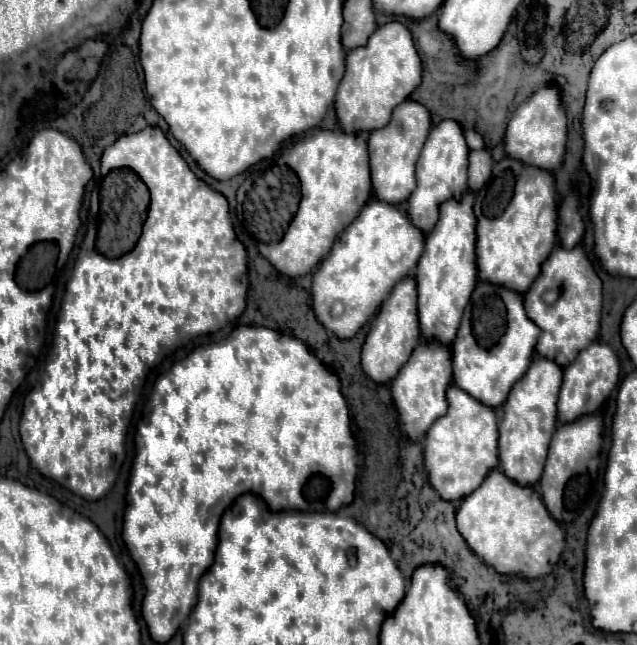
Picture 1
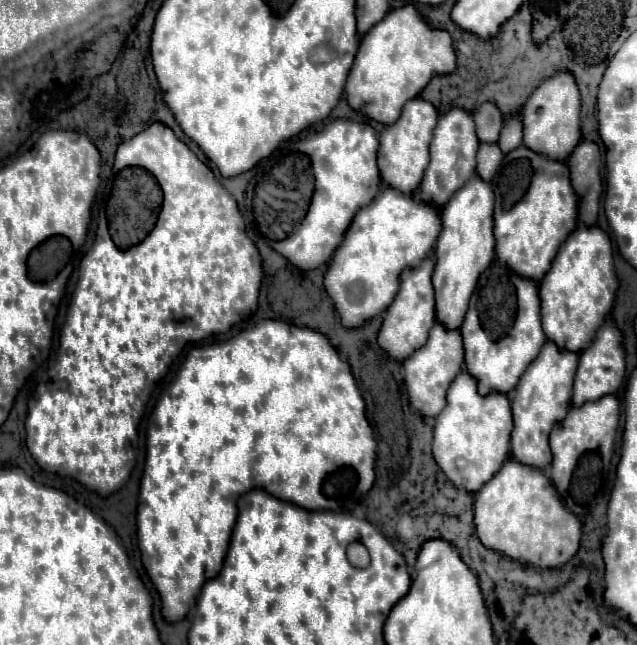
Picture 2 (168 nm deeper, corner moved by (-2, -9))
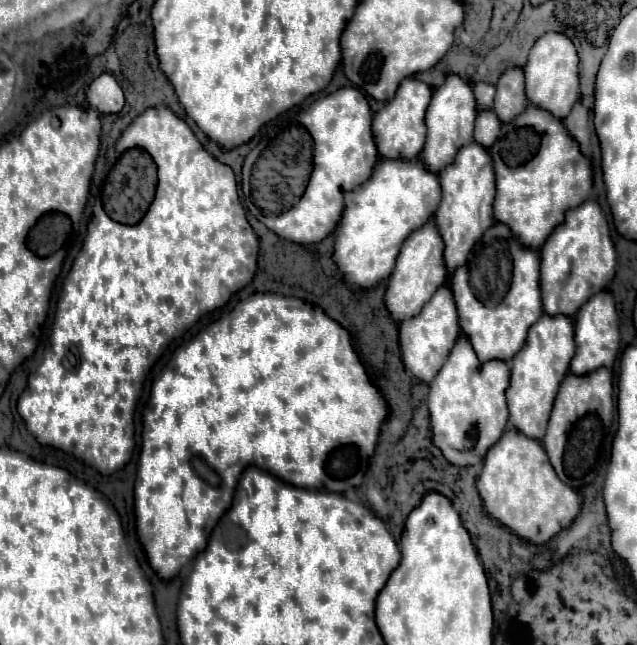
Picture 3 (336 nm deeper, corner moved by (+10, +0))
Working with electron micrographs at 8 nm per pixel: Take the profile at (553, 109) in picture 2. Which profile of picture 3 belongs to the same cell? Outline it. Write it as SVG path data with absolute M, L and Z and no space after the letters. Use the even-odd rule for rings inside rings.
M544 33L540 39L536 39L528 63L524 65L526 75L526 97L536 103L538 107L544 107L546 111L552 111L558 119L564 119L576 99L580 97L580 83L578 83L578 53L572 43L572 39L564 33Z

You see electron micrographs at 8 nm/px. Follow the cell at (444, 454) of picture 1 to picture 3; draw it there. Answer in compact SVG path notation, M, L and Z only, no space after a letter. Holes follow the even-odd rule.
M460 333L456 339L446 363L438 371L438 375L430 383L428 393L428 409L432 415L432 429L434 429L434 443L444 453L444 457L456 465L474 465L484 459L486 451L500 439L500 435L506 429L508 423L508 405L506 405L506 389L510 385L510 363L502 359L492 361L478 361L478 355L470 343L470 339ZM476 427L478 435L472 435L472 441L468 441L468 431Z

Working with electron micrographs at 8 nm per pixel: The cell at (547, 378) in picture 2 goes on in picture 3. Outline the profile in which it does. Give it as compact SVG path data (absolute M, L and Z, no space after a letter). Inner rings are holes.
M544 313L530 329L524 347L512 357L512 379L508 387L508 409L510 409L510 423L520 433L542 439L550 411L554 405L556 391L560 381L568 373L570 361L576 353L574 343L574 321L566 315L548 315Z

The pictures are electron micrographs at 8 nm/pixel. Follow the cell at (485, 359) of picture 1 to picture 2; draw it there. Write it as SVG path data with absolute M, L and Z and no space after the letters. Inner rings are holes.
M492 262L492 266L480 276L480 284L470 298L470 308L466 312L460 334L464 340L464 370L478 382L480 396L488 396L494 392L510 394L516 388L528 364L538 356L542 344L546 342L540 324L540 298L536 282L524 280L500 266L498 262Z

